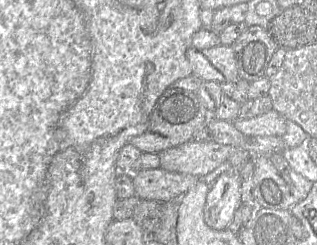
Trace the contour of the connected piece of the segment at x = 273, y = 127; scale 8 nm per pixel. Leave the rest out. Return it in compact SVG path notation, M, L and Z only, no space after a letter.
M273 108L263 115L250 119L237 118L233 124L247 137L282 137L286 132L286 119Z

